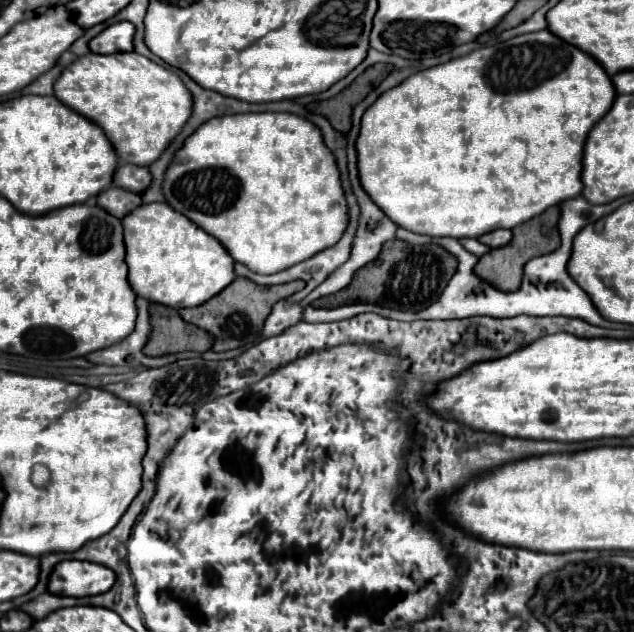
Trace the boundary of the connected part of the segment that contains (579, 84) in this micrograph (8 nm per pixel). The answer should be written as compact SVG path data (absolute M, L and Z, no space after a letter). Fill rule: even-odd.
M549 30L531 32L523 36L515 36L503 44L487 46L473 50L467 56L449 60L445 64L421 70L413 74L409 80L399 86L387 90L377 98L373 106L367 108L361 120L361 134L357 138L357 158L359 158L359 178L363 188L371 194L375 202L379 202L381 210L397 222L401 228L409 228L417 234L427 236L451 236L451 238L479 238L481 234L497 228L513 228L521 222L527 222L533 216L539 216L553 204L561 204L573 196L579 196L583 190L581 168L583 168L583 146L591 128L609 112L613 106L617 92L613 90L613 82L603 66L579 50L577 46L561 40Z

